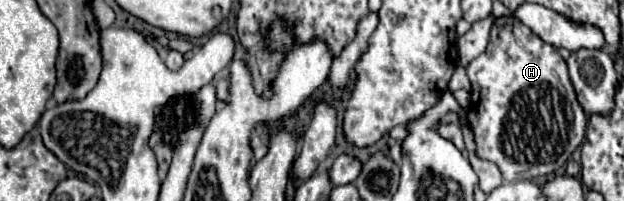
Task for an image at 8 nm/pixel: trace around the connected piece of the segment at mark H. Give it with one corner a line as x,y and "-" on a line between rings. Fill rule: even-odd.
503,16
495,20
487,50
467,66
467,76
473,86
467,120
475,134
477,156
495,162
507,182
513,182
517,178
531,180
535,176
555,174
571,158
575,148
583,142
587,114
575,98
565,60
561,58
557,48
545,44
539,36
527,30
527,26
523,26
515,16

